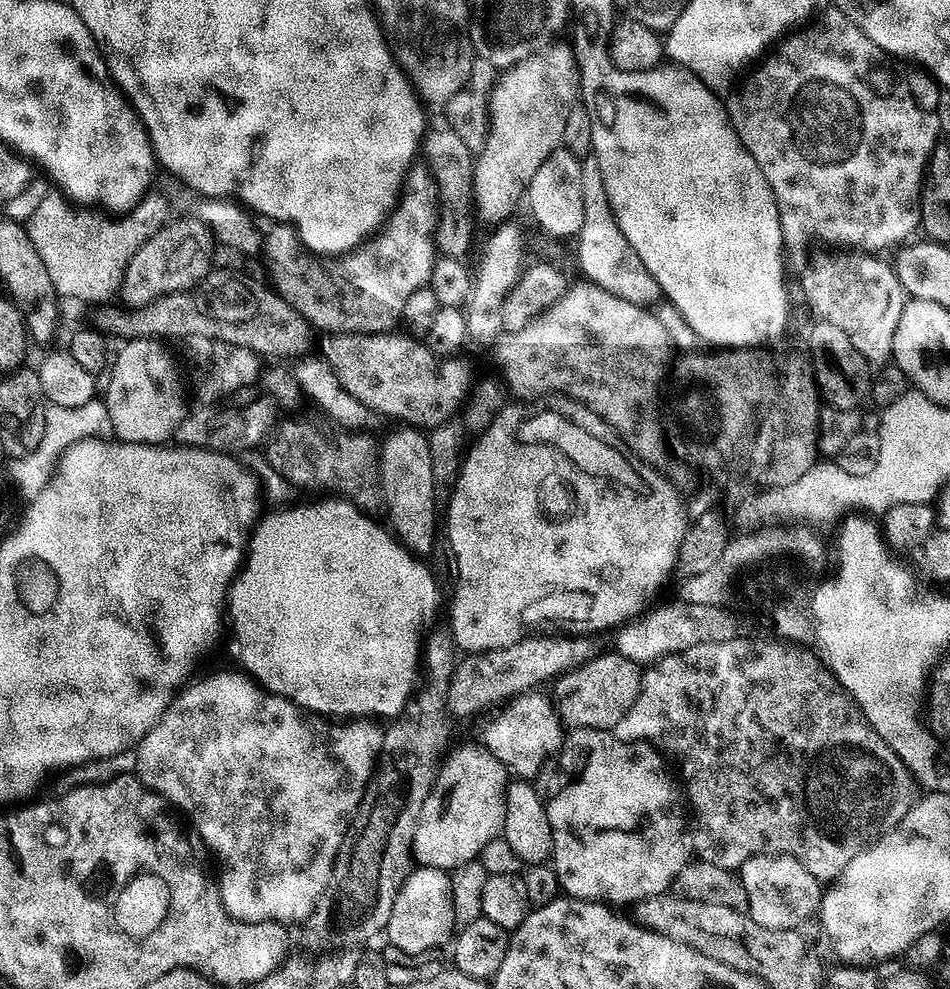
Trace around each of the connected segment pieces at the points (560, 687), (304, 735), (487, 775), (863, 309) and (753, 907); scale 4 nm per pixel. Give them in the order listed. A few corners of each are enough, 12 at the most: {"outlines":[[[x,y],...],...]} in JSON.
{"outlines":[[[615,650],[555,677],[565,729],[615,729],[642,668]],[[243,671],[135,749],[234,920],[303,923],[384,740]],[[454,749],[416,820],[412,859],[455,870],[501,835],[506,769]],[[862,250],[812,261],[800,286],[861,359],[891,359],[906,303]],[[751,856],[738,870],[748,917],[795,929],[821,881],[793,856]]]}

